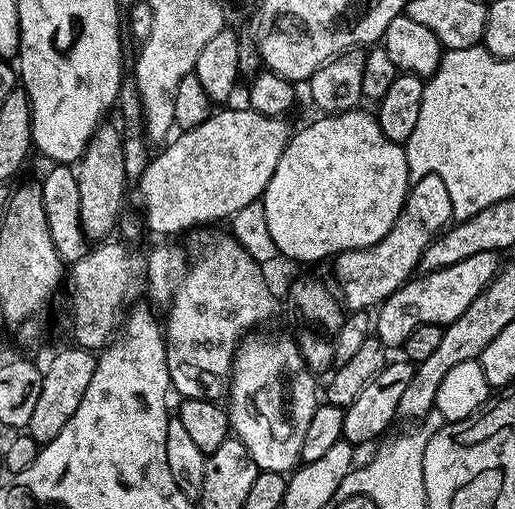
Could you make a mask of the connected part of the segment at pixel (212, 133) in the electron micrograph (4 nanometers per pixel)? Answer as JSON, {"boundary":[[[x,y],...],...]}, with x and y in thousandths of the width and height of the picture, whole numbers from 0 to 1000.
{"boundary":[[[435,208],[414,218],[384,248],[355,253],[344,275],[328,273],[313,289],[320,291],[289,312],[268,356],[272,417],[280,422],[282,444],[311,464],[334,464],[384,440],[412,444],[417,432],[449,434],[474,405],[507,391],[563,273],[555,238],[540,228],[511,228],[480,208],[458,214]]]}

